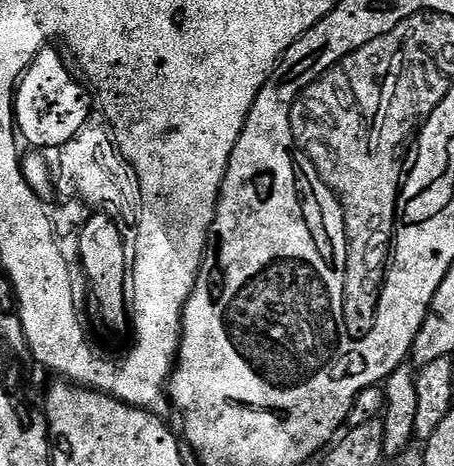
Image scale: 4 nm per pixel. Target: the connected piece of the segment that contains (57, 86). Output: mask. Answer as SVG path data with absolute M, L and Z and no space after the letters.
M43 52L39 56L25 80L25 86L21 88L19 100L23 130L29 136L29 140L37 144L57 144L67 140L79 128L87 112L87 96L69 80L59 60L51 52Z

